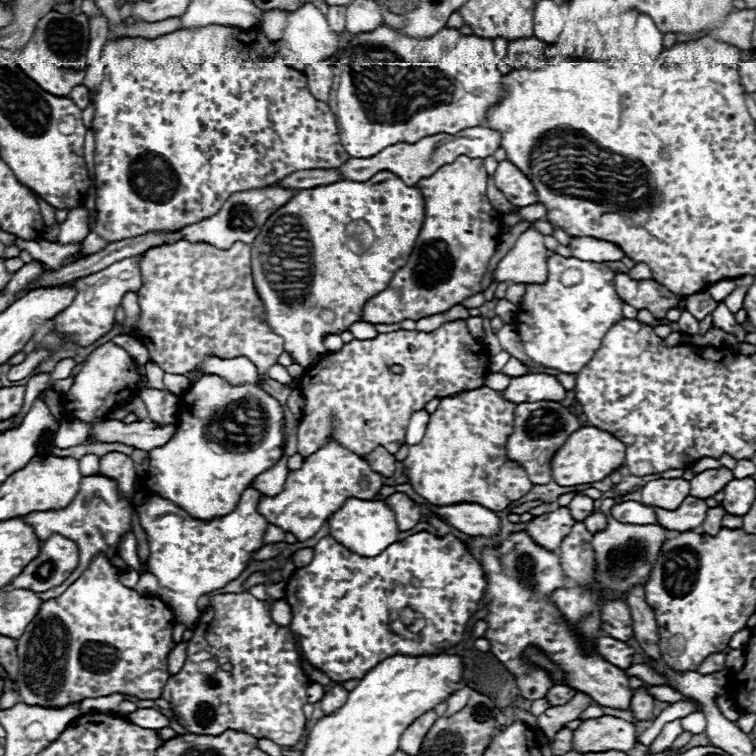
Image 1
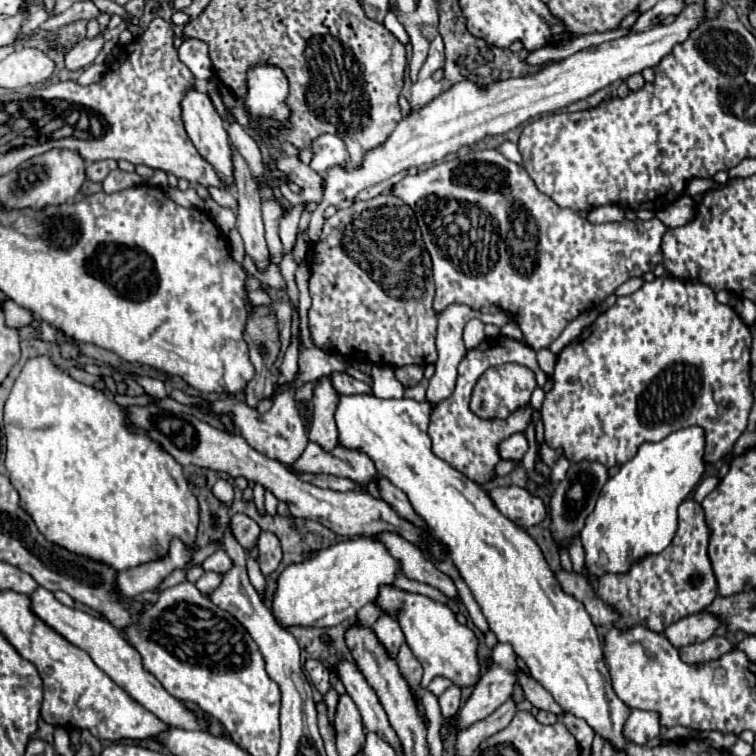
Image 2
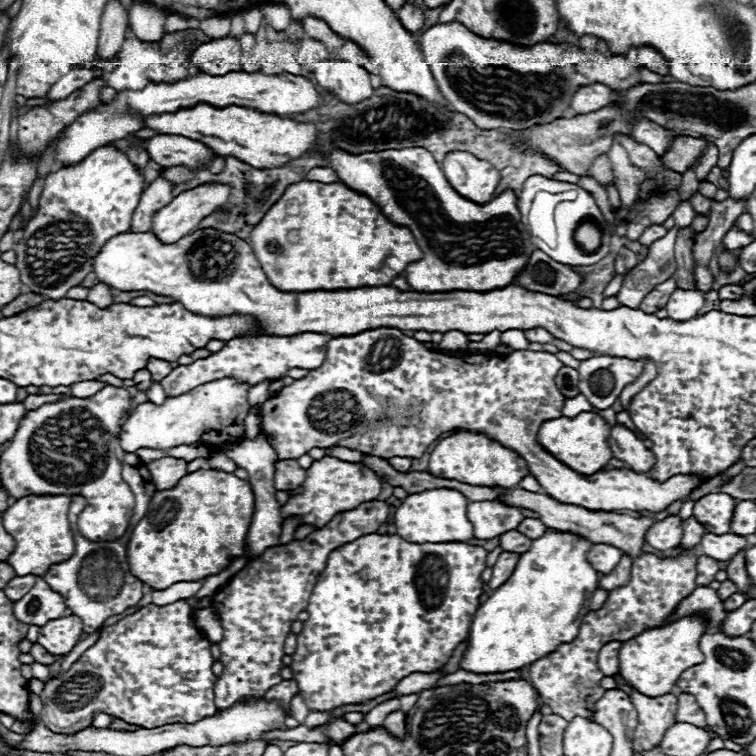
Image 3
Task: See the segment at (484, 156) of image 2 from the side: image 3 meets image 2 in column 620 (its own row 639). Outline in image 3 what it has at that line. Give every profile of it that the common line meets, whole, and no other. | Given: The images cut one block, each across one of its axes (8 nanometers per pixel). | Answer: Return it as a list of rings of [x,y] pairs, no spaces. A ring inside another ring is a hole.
[[[380,500],[362,502],[354,510],[340,512],[304,540],[268,548],[262,556],[250,560],[226,586],[222,586],[220,592],[212,596],[212,608],[216,608],[224,628],[218,644],[224,670],[214,684],[214,702],[218,710],[228,708],[242,698],[262,698],[268,688],[282,682],[280,668],[284,666],[284,638],[290,634],[290,626],[298,612],[306,608],[310,592],[320,572],[326,568],[328,554],[364,534],[374,534],[388,516],[388,504]]]

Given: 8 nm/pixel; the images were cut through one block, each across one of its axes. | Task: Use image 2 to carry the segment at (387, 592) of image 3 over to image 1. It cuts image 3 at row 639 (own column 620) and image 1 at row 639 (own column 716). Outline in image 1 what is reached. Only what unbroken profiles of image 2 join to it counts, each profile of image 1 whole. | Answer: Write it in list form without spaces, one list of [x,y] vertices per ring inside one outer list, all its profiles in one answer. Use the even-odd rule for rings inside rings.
[[[418,532],[400,542],[390,544],[390,548],[372,558],[358,556],[346,550],[332,536],[322,538],[312,550],[314,550],[312,562],[304,568],[298,568],[286,582],[284,600],[290,604],[294,614],[290,630],[294,634],[300,634],[302,656],[312,666],[328,674],[328,678],[334,682],[360,680],[384,658],[396,654],[400,656],[438,654],[456,646],[464,636],[468,620],[478,612],[480,598],[486,588],[486,578],[482,574],[478,560],[472,554],[468,554],[468,550],[454,534],[436,538],[430,532]],[[406,606],[420,612],[426,620],[424,630],[420,630],[418,634],[406,630],[406,626],[398,620],[400,610]]]

